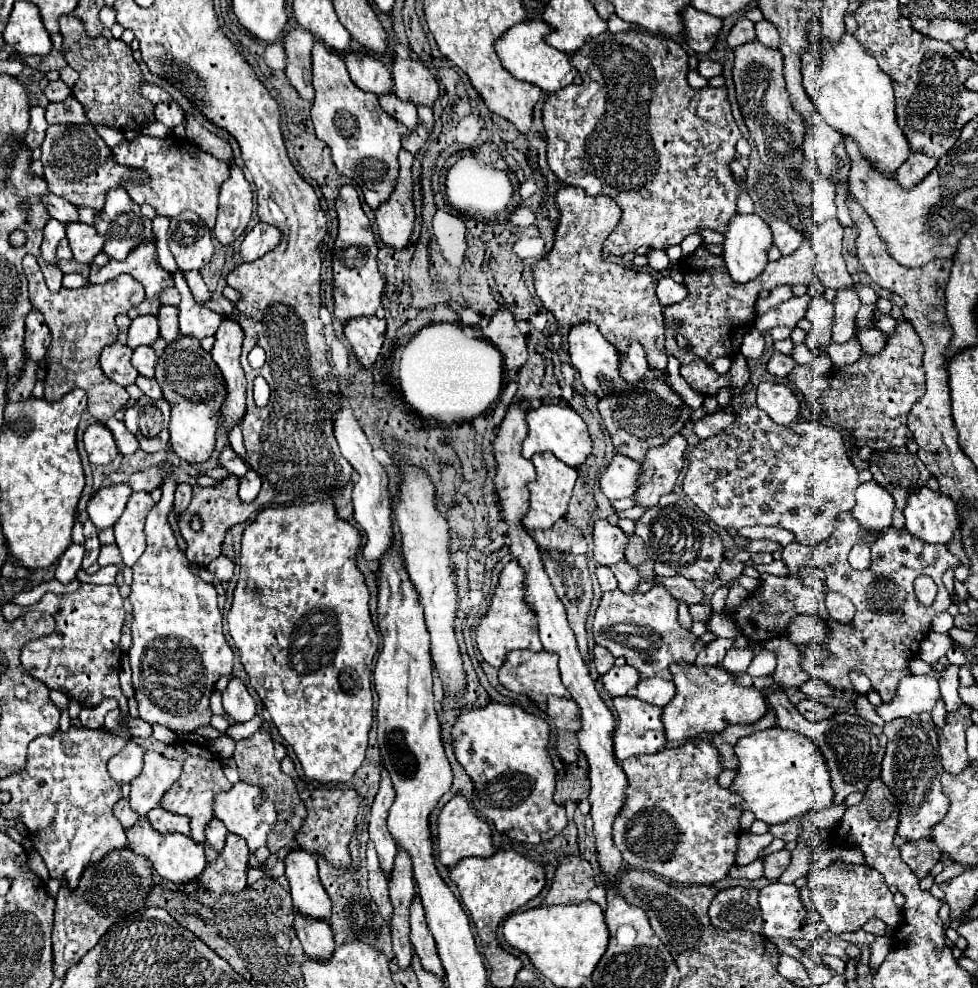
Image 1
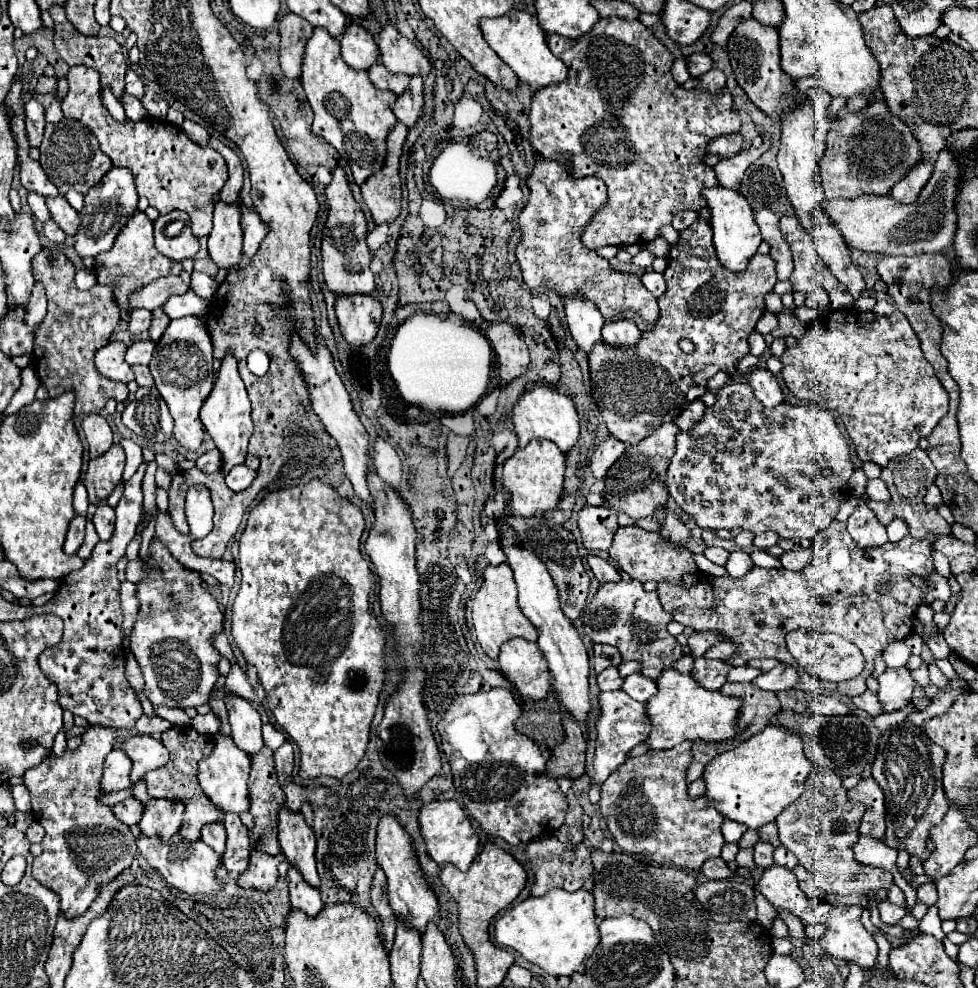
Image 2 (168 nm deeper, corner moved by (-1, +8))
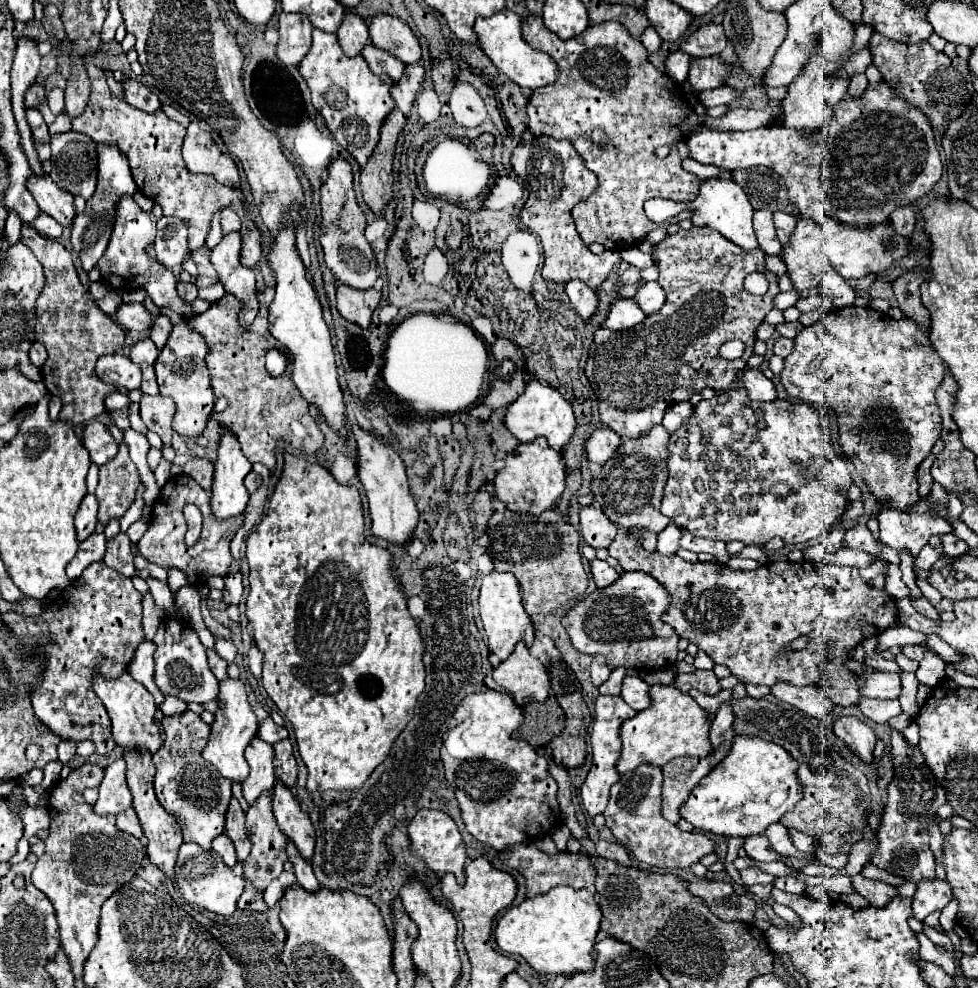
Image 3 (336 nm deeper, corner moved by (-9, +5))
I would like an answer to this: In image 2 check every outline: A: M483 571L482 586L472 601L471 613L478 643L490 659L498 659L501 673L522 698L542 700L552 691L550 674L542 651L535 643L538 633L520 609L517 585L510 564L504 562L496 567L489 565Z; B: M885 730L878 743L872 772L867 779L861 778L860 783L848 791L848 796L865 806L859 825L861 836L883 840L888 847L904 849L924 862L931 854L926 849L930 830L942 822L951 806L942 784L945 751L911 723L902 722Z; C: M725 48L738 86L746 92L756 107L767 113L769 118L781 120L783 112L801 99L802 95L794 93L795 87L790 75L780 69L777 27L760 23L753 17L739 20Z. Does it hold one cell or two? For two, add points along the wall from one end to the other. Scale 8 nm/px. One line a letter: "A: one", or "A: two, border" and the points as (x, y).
A: two, border (534, 642), (514, 636), (499, 648), (497, 658)
B: two, border (869, 775), (881, 788), (883, 794), (885, 821), (883, 839)
C: one

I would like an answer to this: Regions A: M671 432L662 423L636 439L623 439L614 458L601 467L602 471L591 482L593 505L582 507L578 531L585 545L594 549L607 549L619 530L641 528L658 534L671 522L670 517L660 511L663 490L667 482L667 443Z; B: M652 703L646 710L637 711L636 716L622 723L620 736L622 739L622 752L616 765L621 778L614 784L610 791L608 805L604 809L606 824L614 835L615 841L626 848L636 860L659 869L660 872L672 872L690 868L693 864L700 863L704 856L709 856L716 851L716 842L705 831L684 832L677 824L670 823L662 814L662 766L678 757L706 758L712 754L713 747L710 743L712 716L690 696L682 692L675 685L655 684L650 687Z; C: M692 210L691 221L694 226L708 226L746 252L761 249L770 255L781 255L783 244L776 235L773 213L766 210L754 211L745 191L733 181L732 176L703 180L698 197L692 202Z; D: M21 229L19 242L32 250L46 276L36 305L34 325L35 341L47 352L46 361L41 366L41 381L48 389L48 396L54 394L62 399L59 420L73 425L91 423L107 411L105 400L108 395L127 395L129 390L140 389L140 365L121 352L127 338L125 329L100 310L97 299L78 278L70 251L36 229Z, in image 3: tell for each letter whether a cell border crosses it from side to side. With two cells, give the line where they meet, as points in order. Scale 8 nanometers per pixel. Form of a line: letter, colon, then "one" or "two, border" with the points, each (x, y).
A: two, border (592, 505), (598, 507), (620, 529)
B: two, border (661, 767), (642, 762), (621, 775)
C: two, border (754, 211), (752, 214), (754, 236), (760, 248)
D: two, border (120, 352), (102, 355), (95, 362), (95, 373), (104, 381), (128, 390)

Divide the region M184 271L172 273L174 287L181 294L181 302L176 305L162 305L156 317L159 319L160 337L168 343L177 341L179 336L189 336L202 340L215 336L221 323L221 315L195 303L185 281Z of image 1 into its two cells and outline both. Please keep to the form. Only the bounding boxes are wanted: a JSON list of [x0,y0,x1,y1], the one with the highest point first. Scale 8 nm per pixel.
[[172,270,221,340],[156,305,181,343]]

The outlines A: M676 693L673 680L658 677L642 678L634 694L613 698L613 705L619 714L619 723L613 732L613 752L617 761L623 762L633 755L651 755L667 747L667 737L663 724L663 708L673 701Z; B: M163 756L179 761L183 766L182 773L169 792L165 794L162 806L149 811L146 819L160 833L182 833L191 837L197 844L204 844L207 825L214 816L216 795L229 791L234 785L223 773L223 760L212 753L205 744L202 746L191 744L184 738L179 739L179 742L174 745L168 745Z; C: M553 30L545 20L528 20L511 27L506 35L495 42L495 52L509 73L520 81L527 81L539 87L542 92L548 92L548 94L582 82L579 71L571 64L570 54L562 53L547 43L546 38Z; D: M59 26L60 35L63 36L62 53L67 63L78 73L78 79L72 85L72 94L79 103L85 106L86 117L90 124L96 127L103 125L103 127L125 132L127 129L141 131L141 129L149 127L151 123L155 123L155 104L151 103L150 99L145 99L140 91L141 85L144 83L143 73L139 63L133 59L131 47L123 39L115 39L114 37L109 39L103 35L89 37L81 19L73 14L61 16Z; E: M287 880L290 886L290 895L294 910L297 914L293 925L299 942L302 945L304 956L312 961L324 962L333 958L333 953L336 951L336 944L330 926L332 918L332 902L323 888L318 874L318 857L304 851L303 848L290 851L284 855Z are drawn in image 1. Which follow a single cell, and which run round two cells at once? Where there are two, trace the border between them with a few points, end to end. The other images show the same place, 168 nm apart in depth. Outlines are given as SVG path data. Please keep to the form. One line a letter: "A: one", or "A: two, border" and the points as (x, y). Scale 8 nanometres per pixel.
A: two, border (633, 695), (646, 702), (657, 704), (662, 708)
B: two, border (162, 805), (165, 809), (185, 815), (189, 819), (189, 835)
C: one
D: one
E: two, border (297, 916), (305, 917), (308, 920), (326, 921), (329, 924)

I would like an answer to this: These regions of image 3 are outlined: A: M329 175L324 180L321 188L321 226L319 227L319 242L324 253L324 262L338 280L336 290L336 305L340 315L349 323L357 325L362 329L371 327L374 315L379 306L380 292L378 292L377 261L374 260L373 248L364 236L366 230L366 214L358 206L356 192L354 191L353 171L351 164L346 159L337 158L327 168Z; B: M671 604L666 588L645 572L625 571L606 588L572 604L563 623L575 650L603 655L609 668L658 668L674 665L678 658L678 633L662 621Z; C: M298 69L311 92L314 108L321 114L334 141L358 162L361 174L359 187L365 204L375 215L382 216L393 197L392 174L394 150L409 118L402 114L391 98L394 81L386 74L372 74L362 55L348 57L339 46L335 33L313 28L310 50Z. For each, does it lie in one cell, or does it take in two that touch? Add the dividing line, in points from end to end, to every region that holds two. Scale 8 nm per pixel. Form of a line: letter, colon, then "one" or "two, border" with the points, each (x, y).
A: two, border (338, 284), (344, 283), (357, 289), (375, 287)
B: one
C: two, border (396, 108), (382, 122), (378, 143), (361, 169)

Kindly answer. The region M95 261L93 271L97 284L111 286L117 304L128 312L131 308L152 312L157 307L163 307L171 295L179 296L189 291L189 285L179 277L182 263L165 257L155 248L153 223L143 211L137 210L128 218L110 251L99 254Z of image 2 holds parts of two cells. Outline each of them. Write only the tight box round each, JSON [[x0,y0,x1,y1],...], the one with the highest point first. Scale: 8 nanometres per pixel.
[[93,210,183,312],[128,274,189,311]]

